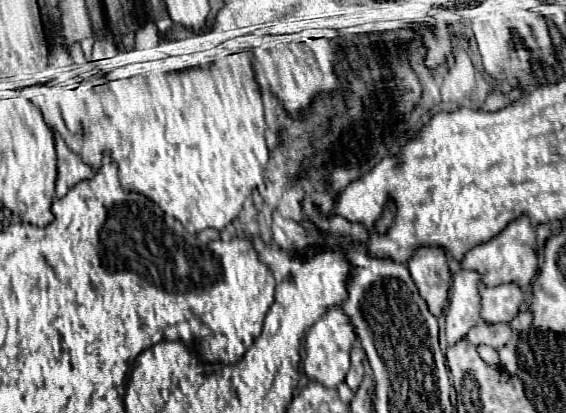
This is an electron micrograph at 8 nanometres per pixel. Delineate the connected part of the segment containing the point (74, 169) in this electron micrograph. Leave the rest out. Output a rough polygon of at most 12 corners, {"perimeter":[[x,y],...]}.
{"perimeter":[[61,138],[57,148],[57,198],[63,198],[93,170]]}

